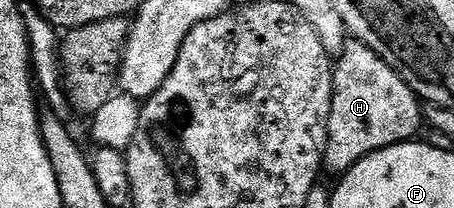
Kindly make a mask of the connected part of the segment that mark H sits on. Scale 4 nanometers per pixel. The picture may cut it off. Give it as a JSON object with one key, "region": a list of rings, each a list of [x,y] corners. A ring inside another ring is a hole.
{"region":[[[347,41],[333,72],[332,112],[328,120],[326,155],[322,161],[327,175],[346,175],[364,156],[389,146],[409,143],[414,130],[424,126],[424,106],[409,81],[362,42]]]}

